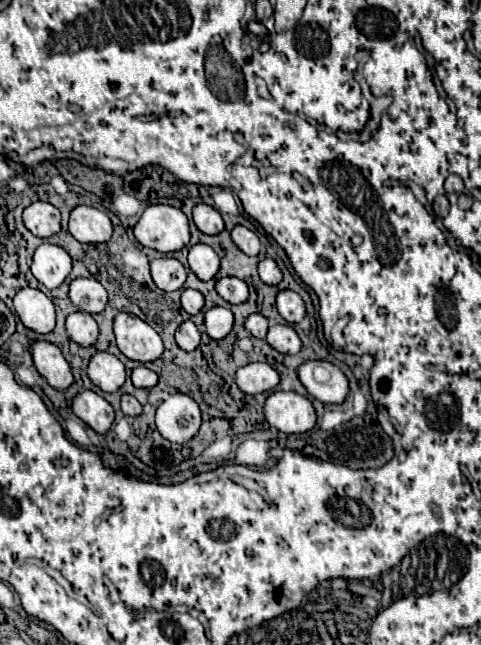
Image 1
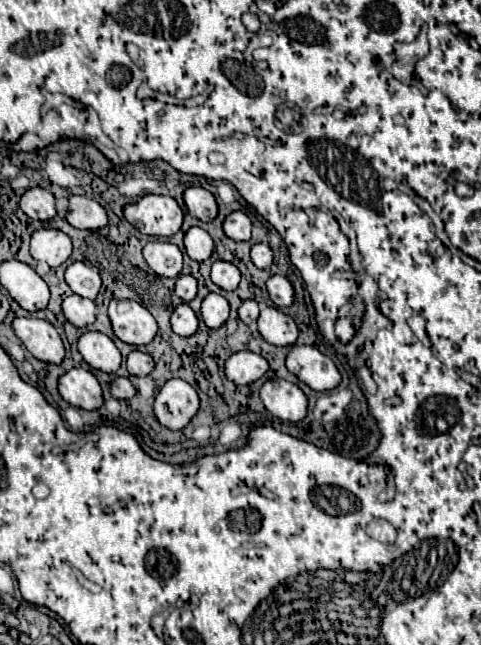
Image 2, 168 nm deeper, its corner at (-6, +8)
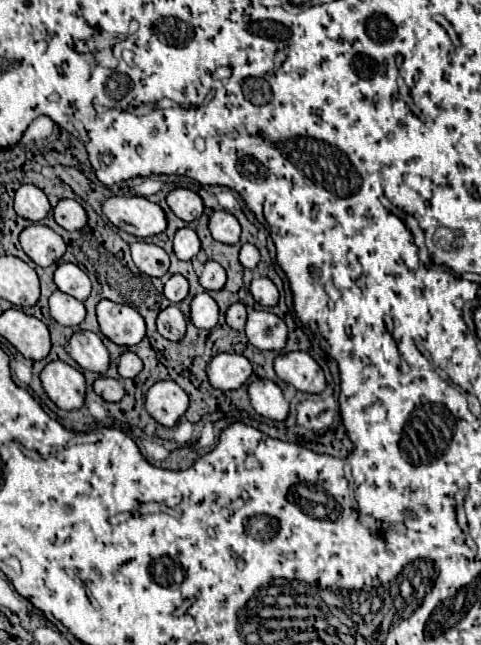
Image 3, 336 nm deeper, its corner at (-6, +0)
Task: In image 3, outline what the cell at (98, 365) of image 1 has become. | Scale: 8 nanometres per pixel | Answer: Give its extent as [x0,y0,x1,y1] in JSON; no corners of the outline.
[70,330,110,374]

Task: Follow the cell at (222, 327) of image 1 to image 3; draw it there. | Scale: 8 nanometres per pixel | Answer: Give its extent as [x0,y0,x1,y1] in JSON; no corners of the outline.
[190,292,218,330]

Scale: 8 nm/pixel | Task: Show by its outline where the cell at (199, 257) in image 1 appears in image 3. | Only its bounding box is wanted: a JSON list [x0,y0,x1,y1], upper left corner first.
[174,228,200,260]

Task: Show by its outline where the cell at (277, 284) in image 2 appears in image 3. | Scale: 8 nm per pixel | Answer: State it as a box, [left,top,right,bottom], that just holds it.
[250,276,278,308]

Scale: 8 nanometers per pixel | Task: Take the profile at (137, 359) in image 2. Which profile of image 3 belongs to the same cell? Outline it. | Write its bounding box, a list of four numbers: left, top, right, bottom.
[118,352,142,378]

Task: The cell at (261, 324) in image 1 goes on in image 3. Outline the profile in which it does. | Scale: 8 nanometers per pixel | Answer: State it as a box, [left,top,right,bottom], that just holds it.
[224,302,248,330]

